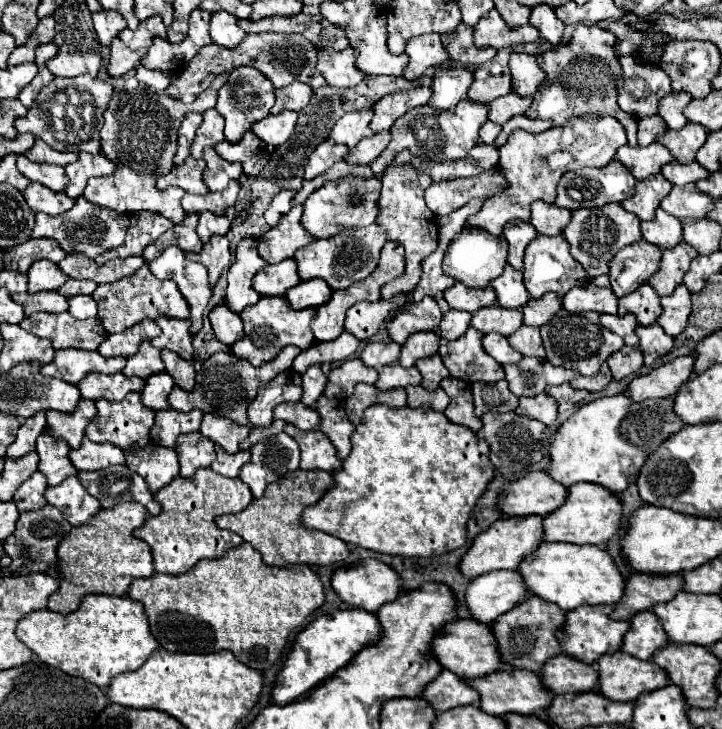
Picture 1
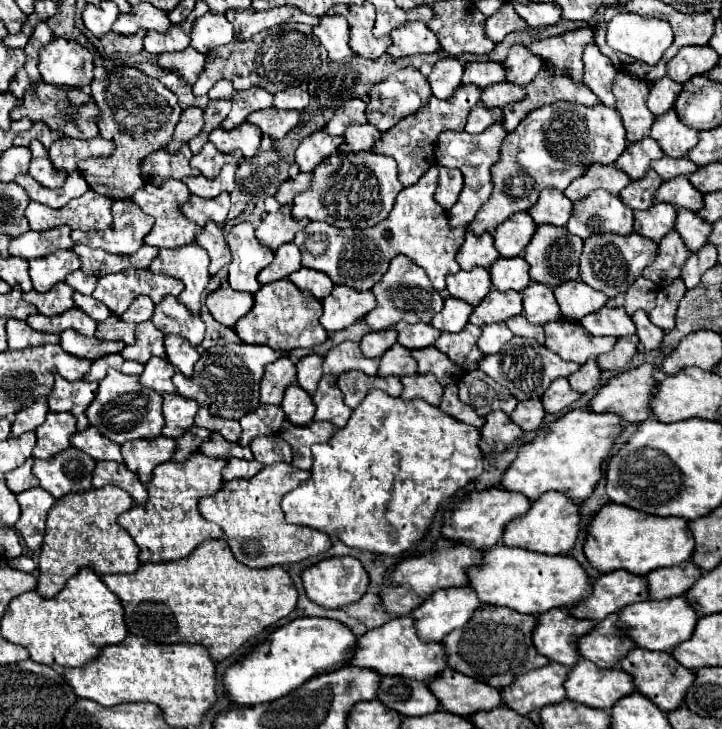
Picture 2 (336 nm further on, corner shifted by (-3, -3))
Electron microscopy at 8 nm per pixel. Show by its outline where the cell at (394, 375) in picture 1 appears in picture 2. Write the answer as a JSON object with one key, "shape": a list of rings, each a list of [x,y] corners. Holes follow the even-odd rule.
{"shape":[[[394,344],[382,358],[380,358],[380,370],[378,370],[380,376],[398,376],[398,378],[404,378],[404,376],[414,376],[418,374],[416,370],[416,360],[412,358],[410,350],[400,346],[400,344]]]}

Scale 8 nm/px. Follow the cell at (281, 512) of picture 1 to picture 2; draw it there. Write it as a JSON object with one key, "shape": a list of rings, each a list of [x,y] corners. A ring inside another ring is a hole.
{"shape":[[[272,464],[250,480],[224,482],[220,494],[202,498],[198,508],[206,520],[216,522],[224,530],[226,542],[230,544],[230,550],[238,562],[250,568],[270,568],[276,564],[288,566],[324,554],[332,546],[328,534],[306,526],[292,526],[284,520],[280,500],[284,498],[284,494],[298,488],[308,478],[310,472],[298,470],[292,464]]]}

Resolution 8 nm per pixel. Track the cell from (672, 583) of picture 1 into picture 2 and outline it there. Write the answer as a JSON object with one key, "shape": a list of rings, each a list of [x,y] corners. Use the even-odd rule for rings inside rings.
{"shape":[[[614,570],[602,574],[594,582],[594,592],[586,602],[576,604],[570,614],[574,618],[588,618],[594,622],[604,620],[608,614],[620,612],[624,606],[642,602],[650,596],[644,576],[630,574],[626,570]]]}

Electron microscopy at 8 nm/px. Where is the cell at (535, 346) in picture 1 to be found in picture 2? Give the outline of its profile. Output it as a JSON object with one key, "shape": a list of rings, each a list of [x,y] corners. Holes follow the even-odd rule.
{"shape":[[[514,316],[514,318],[510,318],[506,324],[508,324],[508,328],[510,328],[516,336],[534,338],[534,340],[538,340],[540,344],[544,344],[544,328],[530,324],[524,316]]]}

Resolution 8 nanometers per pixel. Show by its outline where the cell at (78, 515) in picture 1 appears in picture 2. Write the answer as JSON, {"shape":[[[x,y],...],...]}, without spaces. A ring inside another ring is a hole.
{"shape":[[[68,448],[50,460],[36,460],[32,472],[44,490],[56,500],[62,500],[68,494],[88,492],[92,488],[94,466],[96,462],[88,454]]]}

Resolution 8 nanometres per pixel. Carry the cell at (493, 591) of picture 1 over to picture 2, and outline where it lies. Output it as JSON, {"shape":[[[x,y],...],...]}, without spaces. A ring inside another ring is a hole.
{"shape":[[[462,586],[462,588],[448,588],[448,590],[436,590],[432,594],[432,598],[428,598],[420,608],[414,610],[414,618],[418,620],[416,630],[418,636],[424,642],[440,642],[446,634],[450,634],[452,630],[466,626],[472,618],[472,614],[476,612],[476,608],[480,608],[482,602],[478,598],[478,594],[472,590],[472,586]]]}

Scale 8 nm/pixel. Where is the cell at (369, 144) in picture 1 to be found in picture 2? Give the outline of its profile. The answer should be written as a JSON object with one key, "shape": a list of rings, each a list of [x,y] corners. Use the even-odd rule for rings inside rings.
{"shape":[[[352,124],[344,134],[344,142],[338,146],[338,152],[362,152],[372,150],[374,142],[380,140],[380,132],[372,124]]]}

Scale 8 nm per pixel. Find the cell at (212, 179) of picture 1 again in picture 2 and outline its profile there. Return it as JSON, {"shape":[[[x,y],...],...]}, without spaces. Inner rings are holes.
{"shape":[[[206,142],[206,146],[192,156],[192,166],[200,170],[200,174],[204,174],[206,178],[216,178],[216,174],[220,174],[224,164],[234,164],[238,166],[244,160],[244,156],[240,152],[232,152],[232,154],[224,154],[220,150],[216,150],[216,146],[212,142]]]}

